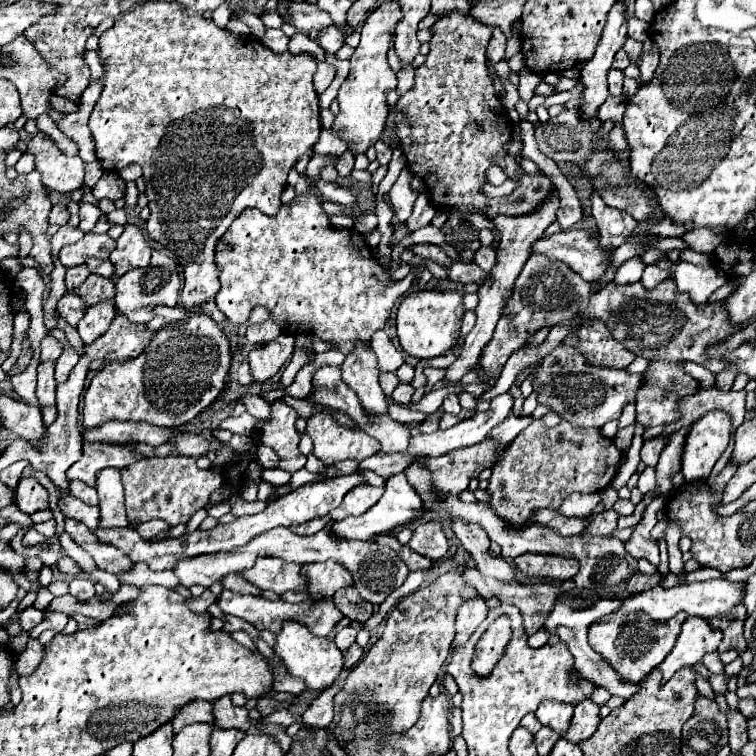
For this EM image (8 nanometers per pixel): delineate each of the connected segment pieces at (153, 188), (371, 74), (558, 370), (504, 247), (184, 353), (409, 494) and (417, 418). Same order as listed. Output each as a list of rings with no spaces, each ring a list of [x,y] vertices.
[[[144,2],[138,4],[132,12],[126,12],[120,16],[110,30],[106,30],[100,36],[100,62],[106,66],[104,76],[104,88],[102,94],[90,114],[90,130],[96,144],[96,158],[104,172],[118,172],[120,168],[128,164],[140,164],[142,178],[146,182],[146,196],[150,200],[150,220],[146,222],[148,236],[152,240],[162,240],[164,246],[168,246],[184,266],[184,288],[180,294],[180,306],[186,310],[196,310],[206,298],[216,296],[220,290],[220,272],[214,262],[216,244],[224,236],[224,232],[230,228],[234,218],[238,218],[246,208],[258,208],[264,214],[276,214],[280,208],[280,194],[286,186],[288,170],[294,168],[298,158],[302,154],[312,154],[314,144],[320,136],[320,106],[318,106],[318,94],[312,88],[312,76],[316,68],[316,60],[312,54],[290,54],[288,50],[282,54],[274,54],[268,50],[260,40],[254,36],[234,36],[224,28],[218,28],[212,20],[206,20],[202,16],[188,16],[178,2]]]
[[[386,2],[374,12],[368,14],[364,26],[362,26],[362,40],[356,48],[352,60],[350,60],[350,74],[346,82],[338,90],[338,104],[340,112],[336,114],[332,132],[342,138],[348,144],[348,150],[356,154],[366,154],[370,146],[374,146],[380,140],[380,134],[386,124],[388,116],[388,104],[386,104],[386,92],[396,88],[396,74],[388,66],[388,50],[392,46],[392,30],[402,18],[402,10],[398,2]]]
[[[562,344],[542,358],[532,382],[538,396],[538,404],[556,412],[558,416],[562,416],[562,420],[568,420],[576,428],[602,428],[606,422],[620,418],[624,406],[636,400],[640,384],[640,374],[590,366],[586,364],[584,356],[574,350],[574,346]]]
[[[552,192],[550,198],[546,198],[532,214],[526,214],[526,216],[496,216],[494,218],[494,224],[498,228],[498,236],[500,236],[500,242],[498,242],[498,256],[496,256],[496,266],[490,270],[490,280],[486,280],[486,284],[480,286],[478,290],[478,298],[480,298],[480,304],[476,308],[476,326],[470,330],[470,334],[466,336],[466,342],[462,346],[462,352],[460,356],[454,360],[454,364],[446,370],[446,382],[458,382],[478,360],[482,348],[490,342],[490,336],[494,334],[494,328],[496,328],[496,322],[500,320],[502,316],[502,304],[508,302],[508,298],[512,296],[510,294],[510,288],[514,288],[514,280],[518,278],[522,266],[526,264],[526,260],[530,258],[530,246],[534,246],[534,240],[540,240],[544,230],[556,220],[556,210],[560,206],[560,200],[558,200],[558,194]]]
[[[194,314],[188,320],[170,324],[156,332],[150,346],[138,358],[126,362],[110,362],[92,378],[90,388],[84,394],[82,426],[96,428],[106,420],[148,422],[162,428],[184,426],[218,398],[218,394],[224,388],[224,376],[230,370],[230,360],[232,360],[230,340],[222,334],[218,324],[210,316]]]
[[[394,474],[388,478],[386,488],[384,488],[384,496],[362,516],[348,516],[340,522],[334,522],[330,526],[330,534],[334,534],[336,538],[342,540],[370,540],[372,536],[386,532],[390,528],[396,528],[400,524],[406,524],[410,520],[414,520],[418,514],[422,512],[422,502],[420,496],[414,492],[414,488],[410,488],[408,480],[404,474]]]
[[[388,400],[388,414],[390,416],[394,416],[394,420],[398,420],[398,422],[424,422],[426,418],[428,418],[428,414],[424,414],[424,412],[416,412],[416,410],[408,410],[408,408],[404,408],[404,406],[398,406],[398,404],[394,404],[392,400]]]

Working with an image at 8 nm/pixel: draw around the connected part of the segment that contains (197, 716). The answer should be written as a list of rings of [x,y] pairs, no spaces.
[[[194,700],[194,702],[186,704],[186,706],[176,714],[176,718],[172,720],[174,732],[180,732],[180,730],[182,730],[184,726],[188,726],[188,724],[198,724],[198,722],[214,724],[214,714],[210,712],[210,704],[212,704],[212,702],[206,702],[206,700]]]

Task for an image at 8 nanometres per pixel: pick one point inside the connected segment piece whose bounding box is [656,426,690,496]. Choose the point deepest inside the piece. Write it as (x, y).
(670, 462)

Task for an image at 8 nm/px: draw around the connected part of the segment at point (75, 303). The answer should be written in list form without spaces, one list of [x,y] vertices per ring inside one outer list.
[[[66,292],[66,294],[60,298],[60,302],[58,302],[58,306],[56,306],[56,312],[58,312],[70,326],[76,326],[76,324],[82,320],[86,308],[88,308],[86,302],[84,302],[76,292]]]

